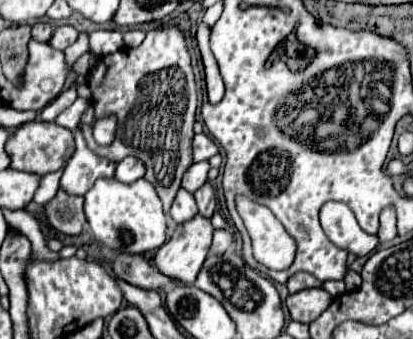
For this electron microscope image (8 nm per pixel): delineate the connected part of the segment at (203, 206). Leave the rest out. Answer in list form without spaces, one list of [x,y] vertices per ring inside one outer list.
[[[206,182],[202,188],[198,188],[194,192],[194,198],[196,198],[196,206],[198,206],[198,212],[204,216],[204,218],[210,218],[216,210],[216,196],[214,196],[214,190],[210,186],[210,182]]]

